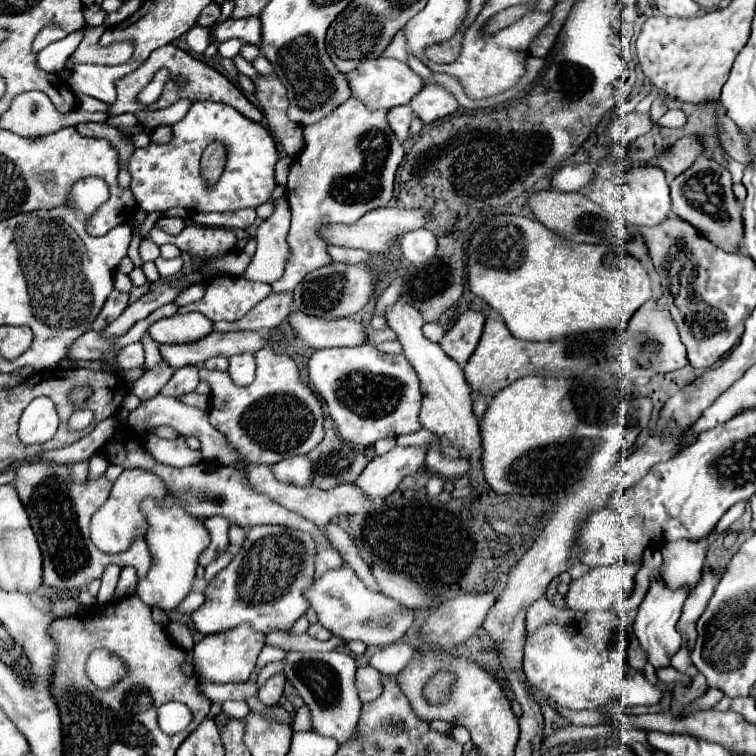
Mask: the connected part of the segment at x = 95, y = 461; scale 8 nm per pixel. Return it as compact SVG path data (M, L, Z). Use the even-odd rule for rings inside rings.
M95 453L94 455L92 455L92 457L90 457L88 462L89 462L88 477L90 477L90 479L97 479L101 475L103 475L107 470L108 465L107 459L101 454Z

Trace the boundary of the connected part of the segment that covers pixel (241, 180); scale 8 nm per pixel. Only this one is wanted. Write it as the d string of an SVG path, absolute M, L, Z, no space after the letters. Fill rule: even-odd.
M196 101L186 117L172 125L174 137L168 145L150 143L144 149L136 149L130 157L128 171L132 175L132 193L138 207L144 211L168 211L172 207L184 207L192 213L198 211L238 211L220 207L258 207L266 203L276 187L274 165L278 161L278 147L272 133L256 123L248 121L236 109L214 103ZM220 141L226 147L226 167L218 183L208 189L200 177L200 155L206 145Z

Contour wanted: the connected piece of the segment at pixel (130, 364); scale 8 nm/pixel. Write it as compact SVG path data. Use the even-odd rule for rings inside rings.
M142 343L126 345L118 353L118 357L116 357L116 365L120 365L120 369L124 369L124 371L144 367L144 349L142 349Z

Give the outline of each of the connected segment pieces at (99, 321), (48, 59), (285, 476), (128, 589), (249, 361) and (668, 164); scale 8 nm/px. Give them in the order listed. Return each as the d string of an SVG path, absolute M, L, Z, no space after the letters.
M114 289L108 295L108 299L106 299L102 311L100 311L100 317L96 317L96 321L92 323L92 329L104 331L116 317L120 317L120 313L126 309L126 305L128 305L128 293L122 293L118 289Z
M70 33L68 37L50 43L48 47L44 47L38 55L36 55L36 65L38 69L42 69L44 73L60 73L66 65L66 59L74 53L76 45L80 43L82 33Z
M306 455L304 457L290 457L288 461L280 461L280 463L272 465L272 473L282 483L300 485L300 487L312 485L312 479L314 479L312 463Z
M131 566L122 568L120 579L118 579L118 587L116 587L116 599L124 599L136 593L136 570Z
M240 353L240 355L234 355L230 359L230 375L234 377L236 383L240 385L248 385L252 379L254 379L254 369L256 369L256 363L254 363L254 353Z
M682 137L676 141L674 147L666 149L660 155L658 165L666 171L666 173L674 173L680 175L684 169L688 169L688 165L692 165L692 161L696 161L696 157L700 155L702 147L698 145L696 137Z

